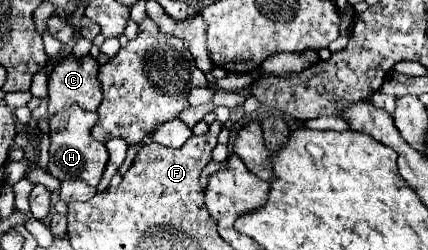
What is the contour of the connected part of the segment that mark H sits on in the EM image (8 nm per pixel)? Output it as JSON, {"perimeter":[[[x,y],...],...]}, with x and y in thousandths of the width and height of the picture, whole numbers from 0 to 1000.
{"perimeter":[[[161,424],[147,448],[138,448],[133,464],[114,472],[114,504],[119,504],[114,688],[133,720],[194,720],[217,752],[231,736],[236,696],[241,696],[250,640],[255,640],[255,608],[250,608],[245,576],[217,560],[213,512],[222,496],[227,496],[227,456],[203,448],[185,424]]]}

